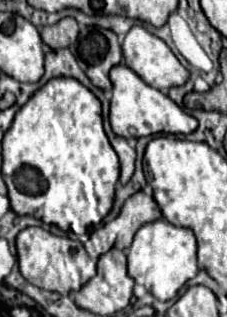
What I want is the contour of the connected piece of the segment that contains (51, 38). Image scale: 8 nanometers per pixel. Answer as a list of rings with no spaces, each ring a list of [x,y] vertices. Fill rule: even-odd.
[[[62,18],[52,26],[42,26],[40,36],[48,48],[68,48],[78,38],[78,22],[74,18]]]

